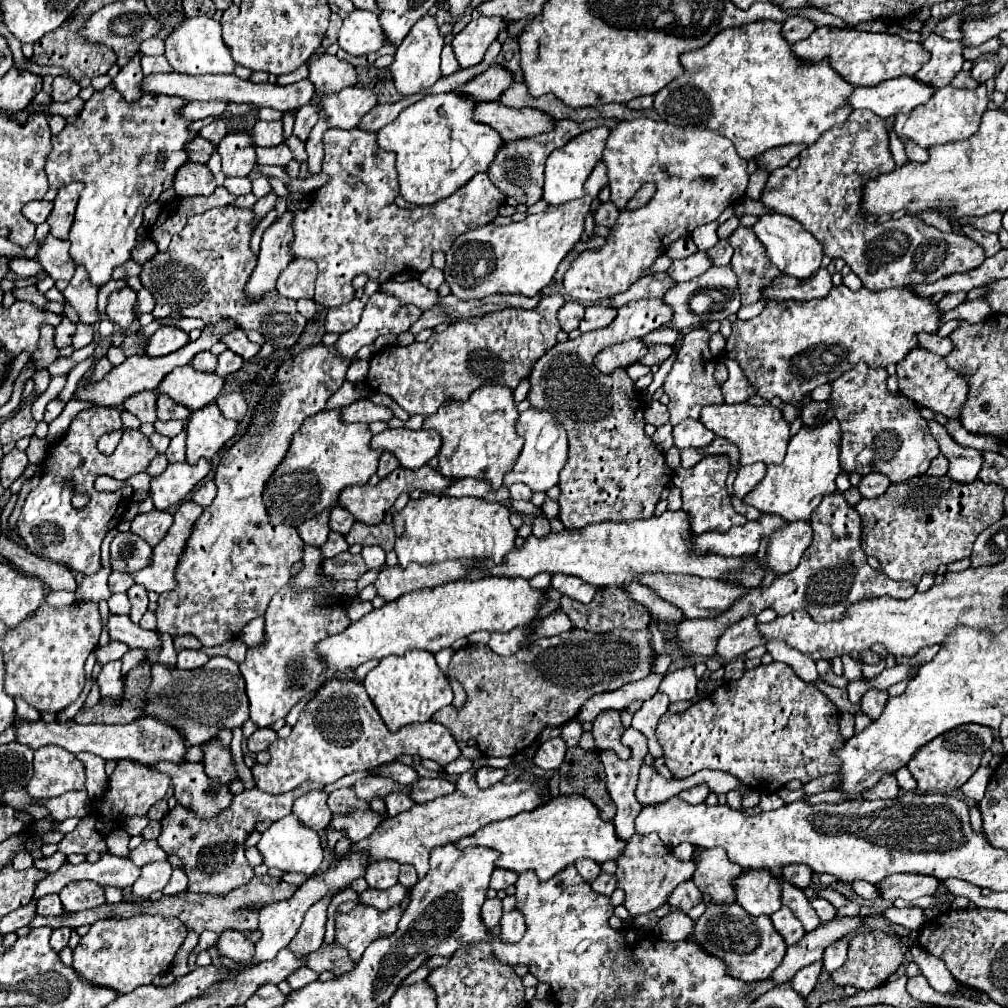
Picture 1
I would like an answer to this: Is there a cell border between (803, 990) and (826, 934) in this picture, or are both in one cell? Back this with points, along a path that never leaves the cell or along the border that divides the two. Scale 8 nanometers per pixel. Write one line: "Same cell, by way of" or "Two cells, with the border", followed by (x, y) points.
Two cells, with the border (790, 983), (795, 978), (795, 975), (800, 970), (803, 970), (803, 967), (808, 967), (811, 966), (813, 963), (822, 961)

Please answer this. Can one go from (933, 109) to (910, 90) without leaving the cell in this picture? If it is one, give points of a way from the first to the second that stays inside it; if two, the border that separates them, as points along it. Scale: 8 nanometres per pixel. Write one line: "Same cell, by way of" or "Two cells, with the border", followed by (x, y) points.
Two cells, with the border (894, 118), (899, 113), (907, 114), (911, 111), (914, 111), (915, 107), (923, 106), (925, 103), (927, 103), (929, 99), (931, 99), (936, 89)

